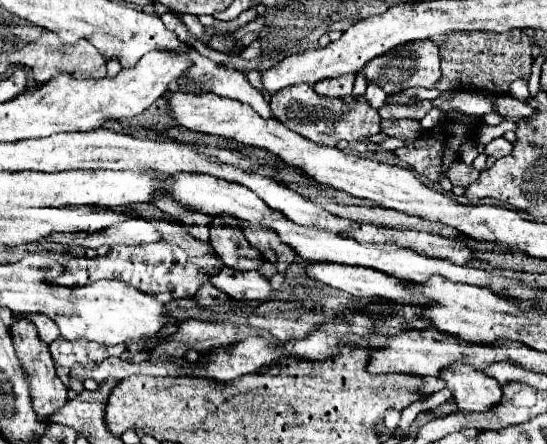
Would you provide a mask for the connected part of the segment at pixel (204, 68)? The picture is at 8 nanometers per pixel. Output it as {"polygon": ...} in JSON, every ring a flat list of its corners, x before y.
{"polygon":[[197,51,191,55,191,61,193,61,193,67,187,69,187,73,185,73,187,79,191,79,193,83,197,83,201,87,207,87,207,91,211,91,211,93,217,93,221,97,239,99,239,101,251,105,265,119,273,117,263,93,259,89,255,89,243,73,223,69,221,65,199,55]]}

